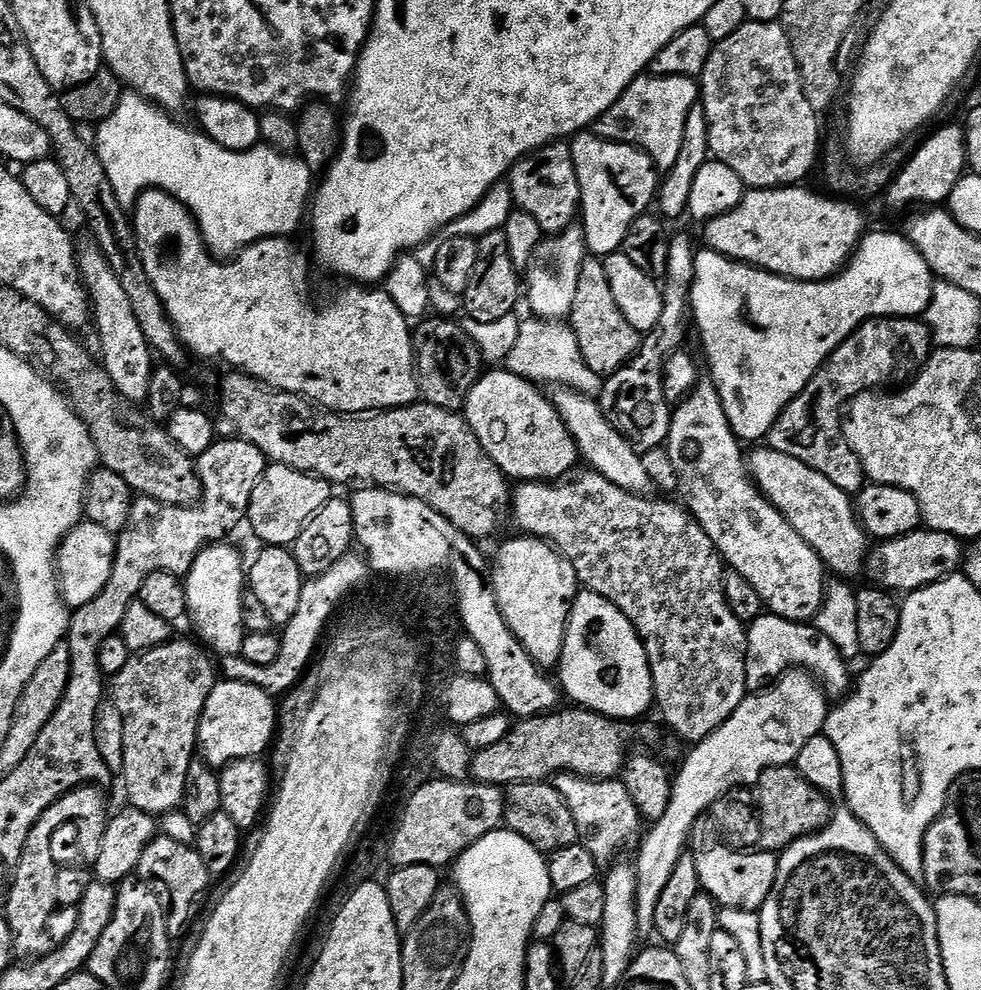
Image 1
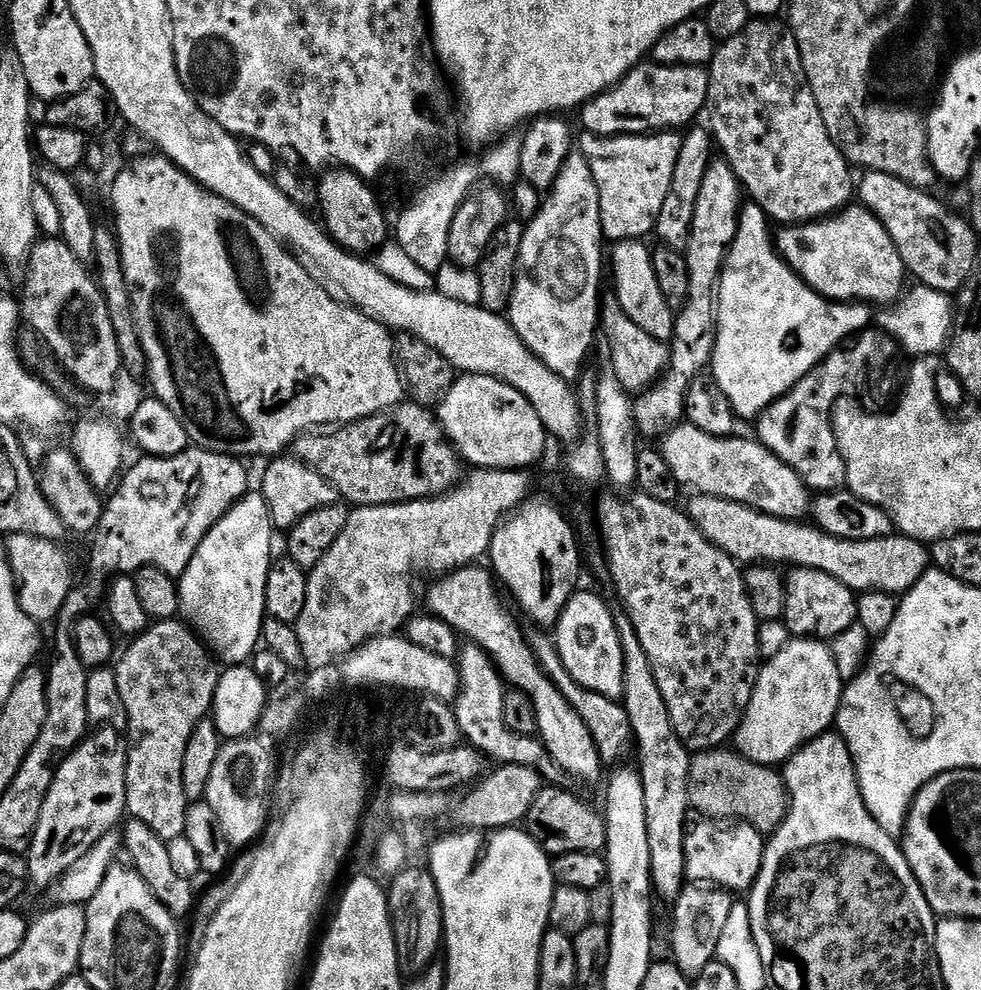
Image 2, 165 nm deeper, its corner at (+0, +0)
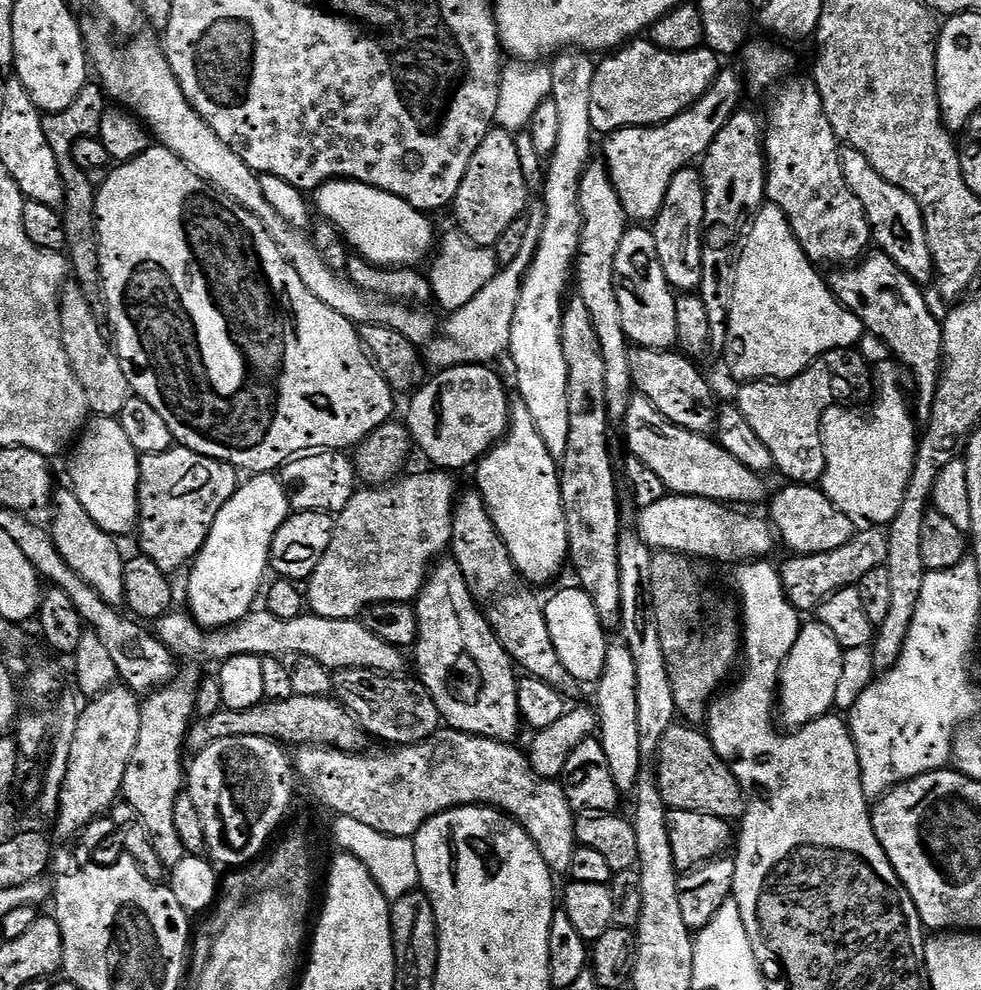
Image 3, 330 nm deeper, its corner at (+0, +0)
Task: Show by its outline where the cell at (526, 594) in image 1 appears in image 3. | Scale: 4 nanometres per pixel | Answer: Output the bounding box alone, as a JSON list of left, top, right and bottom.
[475,398,569,585]

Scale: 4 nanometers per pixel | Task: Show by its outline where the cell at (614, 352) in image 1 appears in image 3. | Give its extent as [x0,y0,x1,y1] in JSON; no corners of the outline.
[630,347,718,434]

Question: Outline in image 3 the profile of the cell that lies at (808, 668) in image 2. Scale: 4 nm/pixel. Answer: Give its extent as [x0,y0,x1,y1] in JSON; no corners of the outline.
[778,622,845,726]

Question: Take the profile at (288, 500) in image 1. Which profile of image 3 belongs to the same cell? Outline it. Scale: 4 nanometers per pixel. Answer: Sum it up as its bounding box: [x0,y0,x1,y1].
[278,450,358,512]

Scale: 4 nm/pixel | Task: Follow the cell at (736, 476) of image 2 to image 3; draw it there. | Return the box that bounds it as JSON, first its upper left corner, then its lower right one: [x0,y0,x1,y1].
[622,395,769,506]

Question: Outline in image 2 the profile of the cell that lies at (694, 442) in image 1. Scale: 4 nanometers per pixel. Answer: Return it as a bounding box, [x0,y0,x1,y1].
[782,567,857,642]

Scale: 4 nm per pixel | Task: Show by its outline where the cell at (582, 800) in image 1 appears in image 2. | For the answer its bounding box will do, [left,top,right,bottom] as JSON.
[454,642,561,781]

